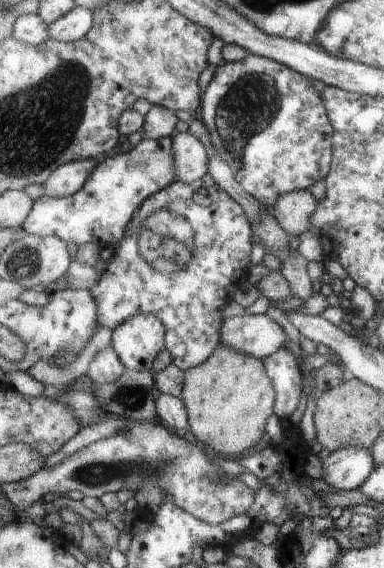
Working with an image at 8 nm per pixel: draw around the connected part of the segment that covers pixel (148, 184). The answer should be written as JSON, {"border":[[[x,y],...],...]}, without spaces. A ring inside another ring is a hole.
{"border":[[[172,137],[145,139],[141,140],[128,153],[124,154],[117,151],[113,156],[99,164],[89,180],[75,194],[61,198],[44,195],[35,201],[33,210],[24,222],[24,227],[29,234],[58,236],[66,242],[72,242],[78,248],[89,243],[98,244],[100,247],[112,246],[114,249],[117,248],[121,243],[124,243],[126,228],[130,226],[130,222],[134,219],[134,214],[141,204],[152,194],[175,182],[173,142]]]}

